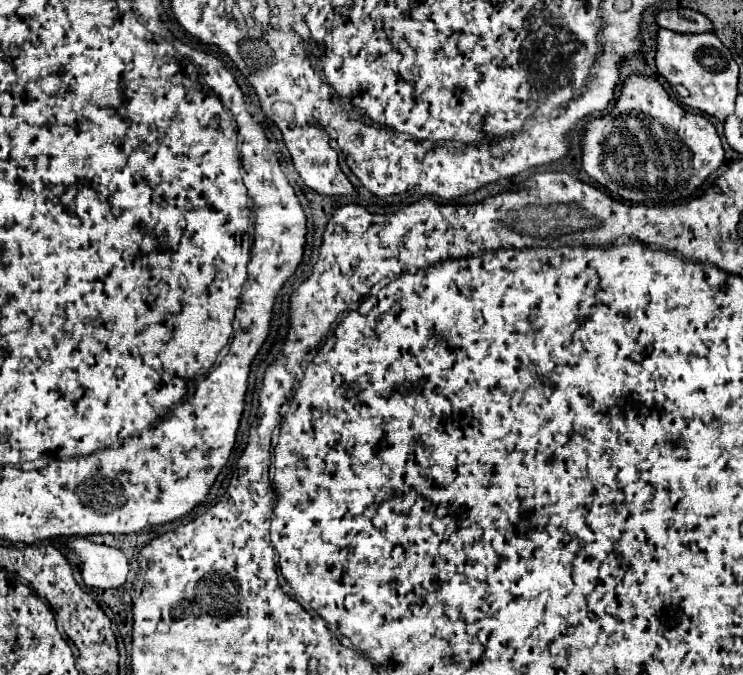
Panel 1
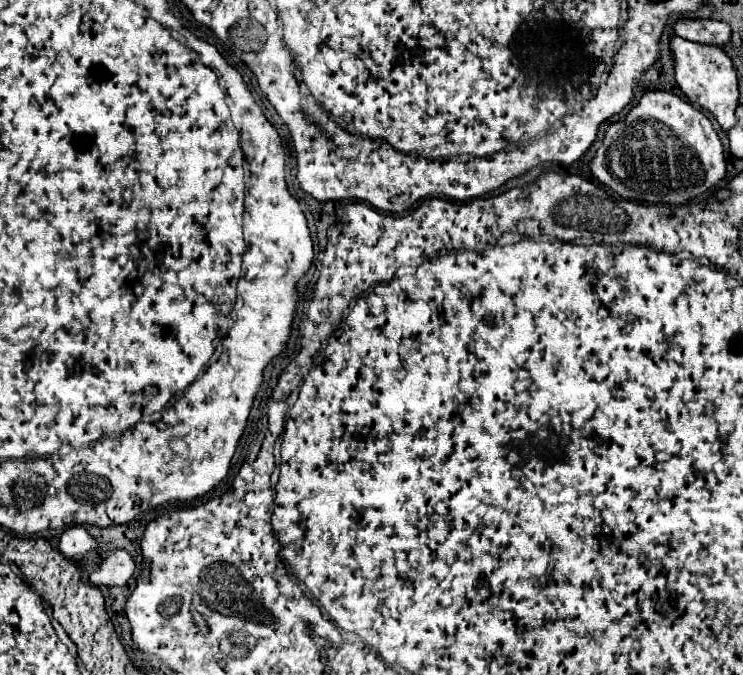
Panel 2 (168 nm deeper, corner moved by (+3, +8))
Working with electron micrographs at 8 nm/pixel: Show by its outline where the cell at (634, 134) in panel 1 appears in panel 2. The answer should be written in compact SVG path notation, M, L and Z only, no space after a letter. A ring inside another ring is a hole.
M645 90L639 104L605 130L601 148L591 160L591 172L621 198L679 206L725 178L725 156L717 132L703 112L675 94Z

